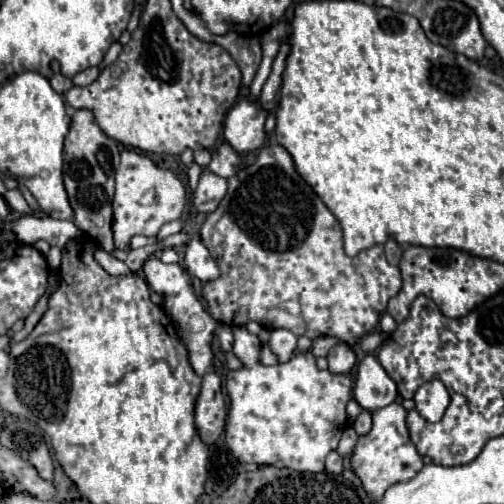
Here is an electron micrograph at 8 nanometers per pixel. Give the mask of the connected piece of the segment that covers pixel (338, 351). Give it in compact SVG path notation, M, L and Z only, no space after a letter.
M338 344L328 354L328 370L334 374L348 374L352 372L356 364L356 354L350 350L350 346Z

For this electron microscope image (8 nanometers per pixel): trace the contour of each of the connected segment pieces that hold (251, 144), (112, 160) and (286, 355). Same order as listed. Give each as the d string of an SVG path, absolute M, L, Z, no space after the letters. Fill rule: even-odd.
M248 98L240 100L226 114L224 142L228 142L240 156L246 156L264 144L264 122L266 112L260 102L250 102Z
M76 110L72 116L70 132L64 140L64 184L68 190L70 204L76 212L74 224L98 242L106 252L114 248L112 242L112 196L114 196L114 174L120 164L118 142L108 138L96 124L90 110Z
M286 328L272 330L268 344L270 344L272 352L280 358L280 362L288 362L296 354L296 336Z

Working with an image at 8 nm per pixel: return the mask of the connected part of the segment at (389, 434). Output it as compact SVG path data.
M392 402L390 406L372 412L372 420L374 426L370 434L358 438L356 450L352 454L352 468L360 478L368 496L380 500L392 484L410 480L424 464L422 464L422 456L416 452L414 444L410 442L406 430L406 410L398 402Z

